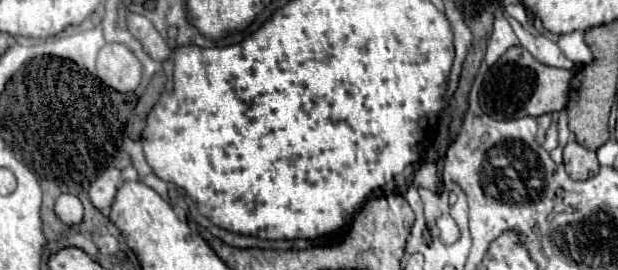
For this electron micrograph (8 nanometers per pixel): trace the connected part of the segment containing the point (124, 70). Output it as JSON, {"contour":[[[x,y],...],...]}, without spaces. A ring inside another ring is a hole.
{"contour":[[[104,45],[98,53],[96,69],[98,79],[110,85],[110,89],[118,89],[118,93],[134,93],[140,85],[142,65],[126,45]]]}

